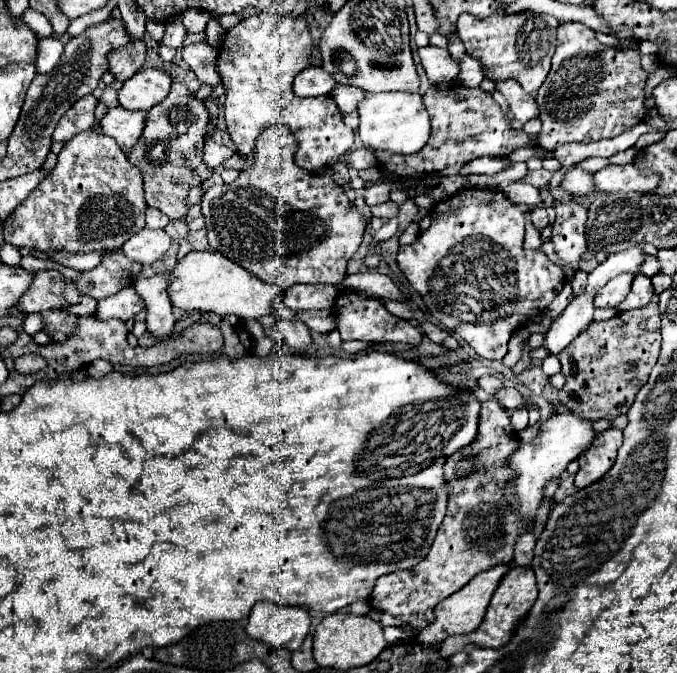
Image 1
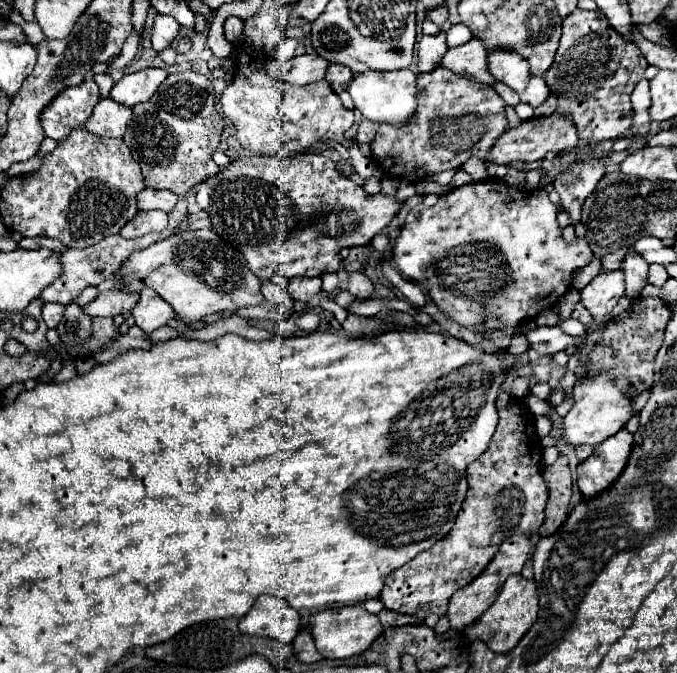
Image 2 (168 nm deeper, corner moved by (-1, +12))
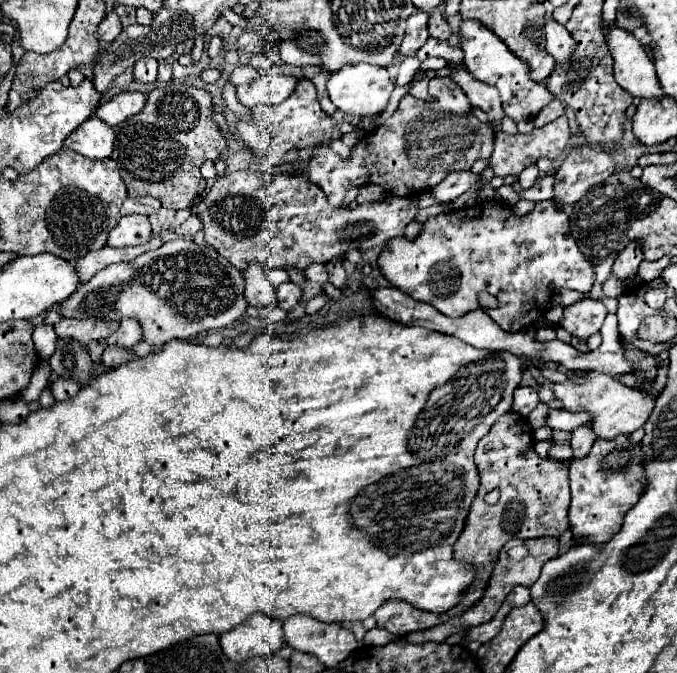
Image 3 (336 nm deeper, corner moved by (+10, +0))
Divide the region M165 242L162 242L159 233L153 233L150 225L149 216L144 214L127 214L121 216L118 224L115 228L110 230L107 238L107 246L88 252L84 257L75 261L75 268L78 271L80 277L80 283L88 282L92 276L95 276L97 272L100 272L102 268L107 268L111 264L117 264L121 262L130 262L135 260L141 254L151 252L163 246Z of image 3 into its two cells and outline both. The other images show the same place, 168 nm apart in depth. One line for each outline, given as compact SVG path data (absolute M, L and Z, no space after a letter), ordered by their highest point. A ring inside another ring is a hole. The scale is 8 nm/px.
M127 214L121 216L115 228L110 230L107 246L128 247L144 244L153 236L149 216L144 214Z
M153 233L153 236L144 242L144 244L123 248L104 246L100 250L88 252L84 257L75 261L75 268L78 271L80 283L88 282L102 268L107 268L111 264L135 260L141 254L157 250L164 243L159 233Z

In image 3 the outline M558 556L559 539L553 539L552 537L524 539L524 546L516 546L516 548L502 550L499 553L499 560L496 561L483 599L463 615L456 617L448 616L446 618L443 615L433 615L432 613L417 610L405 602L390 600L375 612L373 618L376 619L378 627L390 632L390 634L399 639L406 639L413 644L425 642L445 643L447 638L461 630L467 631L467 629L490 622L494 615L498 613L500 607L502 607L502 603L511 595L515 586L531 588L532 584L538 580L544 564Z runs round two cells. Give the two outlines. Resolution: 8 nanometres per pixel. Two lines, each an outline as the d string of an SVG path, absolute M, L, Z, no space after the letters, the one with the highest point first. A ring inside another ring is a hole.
M552 537L524 539L524 546L516 546L516 548L510 548L510 550L502 550L499 553L499 560L496 561L490 583L486 587L483 599L480 600L479 604L476 604L475 607L461 616L448 616L445 621L433 626L433 628L411 632L405 636L405 639L413 644L425 642L445 643L447 638L450 638L450 636L461 630L467 631L467 629L490 622L494 618L494 615L498 613L500 607L502 607L502 603L511 595L515 586L531 588L532 584L538 580L544 564L558 556L559 539L553 539Z
M395 600L383 604L373 618L376 619L378 627L399 639L405 639L411 632L433 628L446 620L446 616L417 610L408 603Z

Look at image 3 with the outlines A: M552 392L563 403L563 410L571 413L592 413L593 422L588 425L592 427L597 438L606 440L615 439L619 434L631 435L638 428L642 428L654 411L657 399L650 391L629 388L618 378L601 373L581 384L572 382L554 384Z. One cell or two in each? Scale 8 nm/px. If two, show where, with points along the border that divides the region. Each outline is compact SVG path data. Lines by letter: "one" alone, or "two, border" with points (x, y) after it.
A: one

